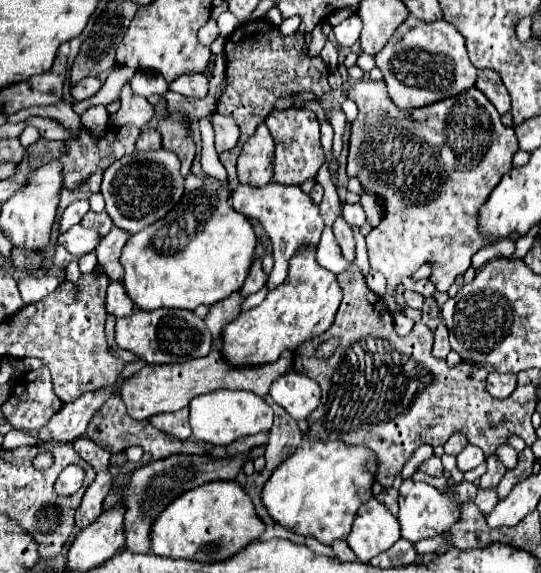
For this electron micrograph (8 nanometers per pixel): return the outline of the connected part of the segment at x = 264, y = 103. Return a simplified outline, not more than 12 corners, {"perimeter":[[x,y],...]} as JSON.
{"perimeter":[[264,20],[226,40],[218,112],[242,132],[220,154],[228,192],[236,158],[276,98],[330,92],[328,66]]}

